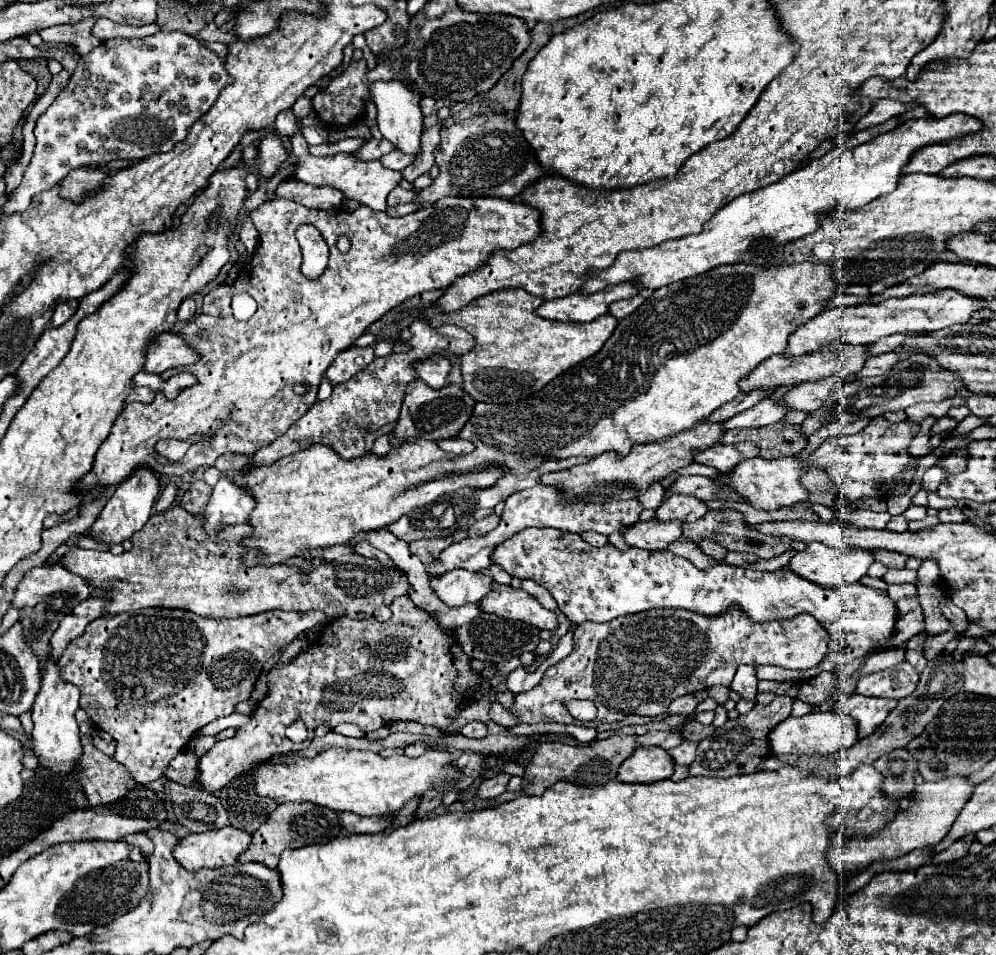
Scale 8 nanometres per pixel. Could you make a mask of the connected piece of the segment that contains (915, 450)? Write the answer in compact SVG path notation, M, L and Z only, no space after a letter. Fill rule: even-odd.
M924 419L922 423L920 423L920 427L922 427L922 431L916 435L916 439L912 441L912 447L910 447L910 455L914 455L914 457L922 457L922 455L928 455L928 453L932 453L932 447L930 447L930 437L932 437L932 425L934 425L934 419Z

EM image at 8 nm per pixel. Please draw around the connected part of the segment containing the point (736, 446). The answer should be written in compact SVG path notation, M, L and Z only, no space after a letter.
M740 441L740 443L732 443L732 445L716 445L704 451L694 453L694 461L702 463L702 465L712 465L722 473L730 473L734 471L734 467L750 457L758 457L758 447L754 447L754 443L750 441Z

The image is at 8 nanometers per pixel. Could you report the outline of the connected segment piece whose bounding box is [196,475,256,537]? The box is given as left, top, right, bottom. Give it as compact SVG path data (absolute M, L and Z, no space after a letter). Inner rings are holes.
M222 475L212 489L210 503L202 515L196 515L196 519L200 521L204 533L214 537L228 525L250 523L250 511L254 511L254 507L254 495L232 477Z

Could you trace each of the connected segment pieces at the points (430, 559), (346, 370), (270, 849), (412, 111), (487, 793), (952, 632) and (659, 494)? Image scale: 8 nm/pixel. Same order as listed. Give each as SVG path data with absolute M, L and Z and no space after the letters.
M438 537L438 539L420 539L410 543L410 549L414 555L418 555L422 563L428 567L434 564L438 556L448 545L452 543L452 537Z
M348 347L338 353L334 363L328 367L326 377L336 385L342 381L348 381L352 375L356 375L360 369L364 369L368 363L374 361L374 349L372 347Z
M284 803L278 805L268 821L254 831L252 835L252 845L238 857L240 863L246 861L260 861L268 867L276 867L280 853L284 849L298 849L298 847L306 847L306 845L318 845L318 843L328 843L336 837L340 837L342 825L340 825L340 817L338 811L330 811L328 807L318 807L312 803Z
M394 81L394 83L372 83L370 85L372 91L372 99L374 105L378 109L378 129L382 131L382 135L394 143L394 147L406 155L418 155L422 151L422 113L420 113L420 95L410 91L404 83Z
M500 773L500 775L484 781L484 783L480 785L480 789L478 789L478 797L482 797L482 799L492 799L492 797L502 795L502 793L506 791L506 785L508 785L510 779L512 779L512 775Z
M950 623L950 629L948 629L948 631L944 631L944 633L936 635L936 637L932 637L930 641L926 641L926 647L924 647L926 659L932 659L934 655L940 655L940 651L946 647L946 643L948 643L950 639L954 639L954 637L956 637L956 629L954 629L954 625Z
M655 482L638 499L644 509L657 509L662 503L664 493L665 488L659 482Z

